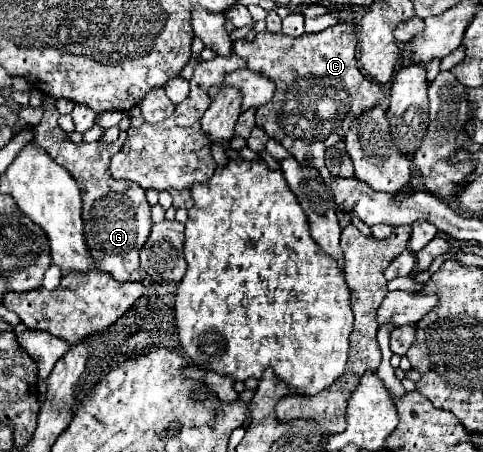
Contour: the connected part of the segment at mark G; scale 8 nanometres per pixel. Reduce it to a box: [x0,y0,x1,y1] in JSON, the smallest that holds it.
[32,97,150,281]

